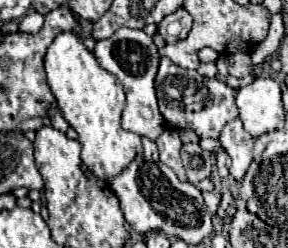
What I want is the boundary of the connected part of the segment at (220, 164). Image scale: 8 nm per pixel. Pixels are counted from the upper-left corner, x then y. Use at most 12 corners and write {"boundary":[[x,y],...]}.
{"boundary":[[224,149],[216,153],[220,177],[228,177],[230,155]]}

